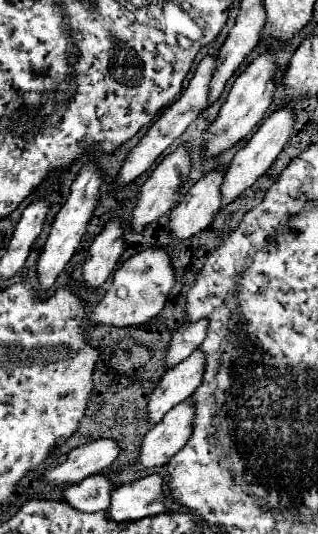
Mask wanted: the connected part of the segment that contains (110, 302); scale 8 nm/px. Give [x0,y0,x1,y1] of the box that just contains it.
[91,247,175,325]

